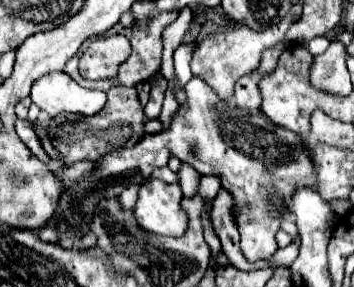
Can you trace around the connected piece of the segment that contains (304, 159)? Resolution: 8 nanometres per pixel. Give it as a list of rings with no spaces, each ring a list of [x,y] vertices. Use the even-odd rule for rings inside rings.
[[[194,76],[184,86],[184,92],[186,100],[172,114],[168,128],[144,136],[134,148],[108,152],[96,160],[94,170],[90,170],[80,182],[72,188],[64,188],[54,216],[36,230],[36,236],[66,250],[74,248],[90,230],[98,202],[120,196],[130,184],[144,184],[154,168],[166,166],[170,156],[176,156],[194,166],[200,174],[218,174],[222,186],[234,194],[240,250],[244,258],[248,262],[270,258],[278,250],[274,234],[278,232],[280,222],[268,216],[266,200],[270,198],[276,202],[276,198],[288,198],[294,194],[294,188],[300,186],[316,188],[310,158],[306,150],[298,148],[302,138],[294,132],[286,132],[286,128],[270,124],[262,112],[242,112],[240,108],[230,106],[202,78]]]

